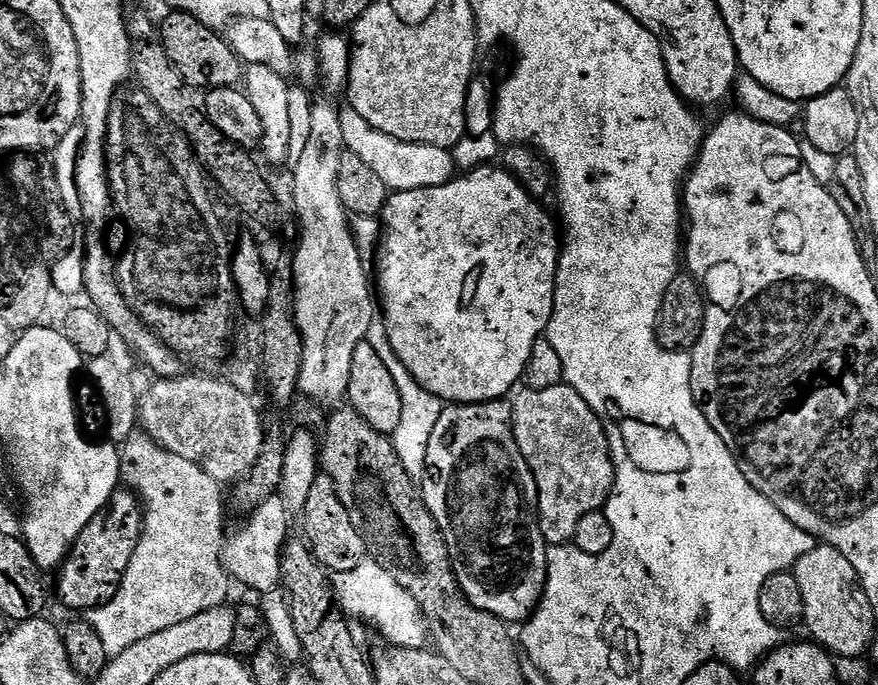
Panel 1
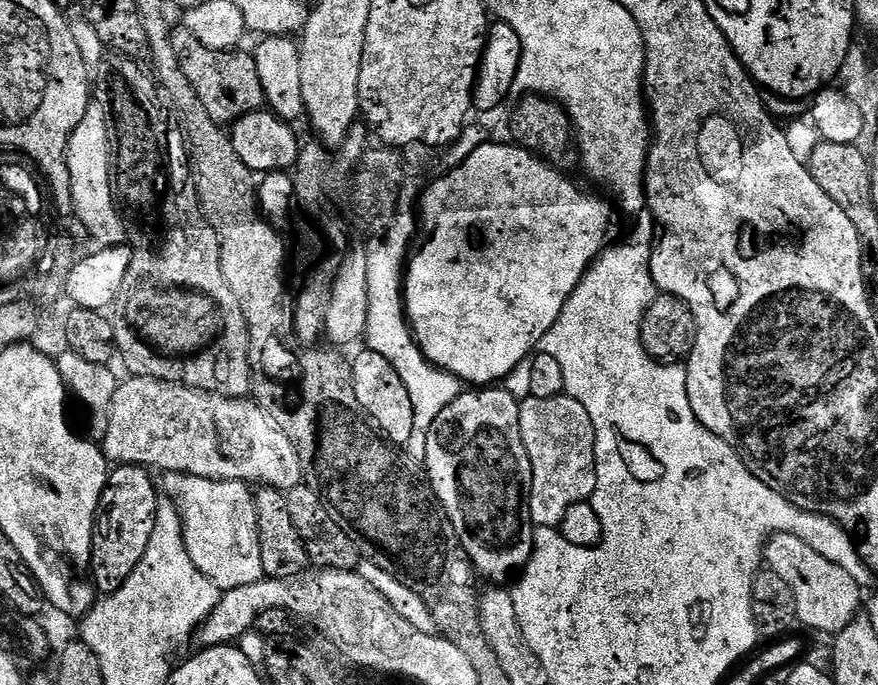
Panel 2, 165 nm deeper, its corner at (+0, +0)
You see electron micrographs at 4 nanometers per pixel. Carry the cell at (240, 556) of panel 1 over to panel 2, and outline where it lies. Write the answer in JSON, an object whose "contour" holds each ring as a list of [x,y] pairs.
{"contour":[[[185,475],[179,480],[178,507],[184,523],[186,550],[194,566],[221,590],[250,586],[265,579],[253,489],[248,489],[251,487],[242,480],[204,480],[201,476]]]}

